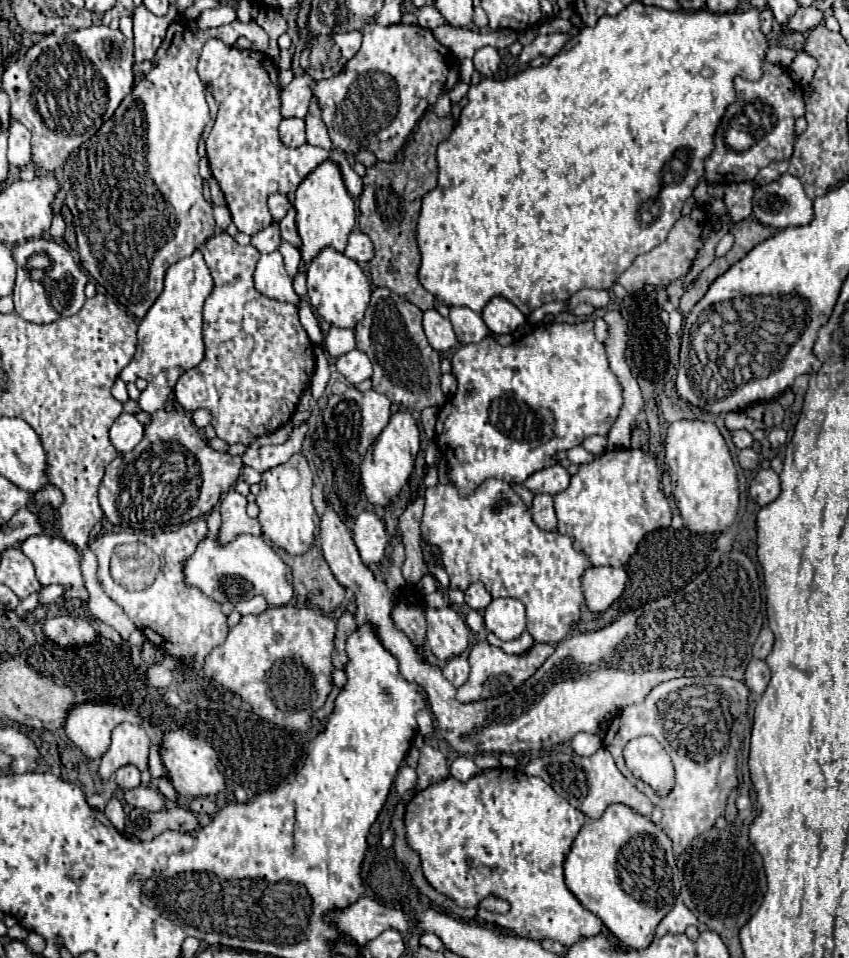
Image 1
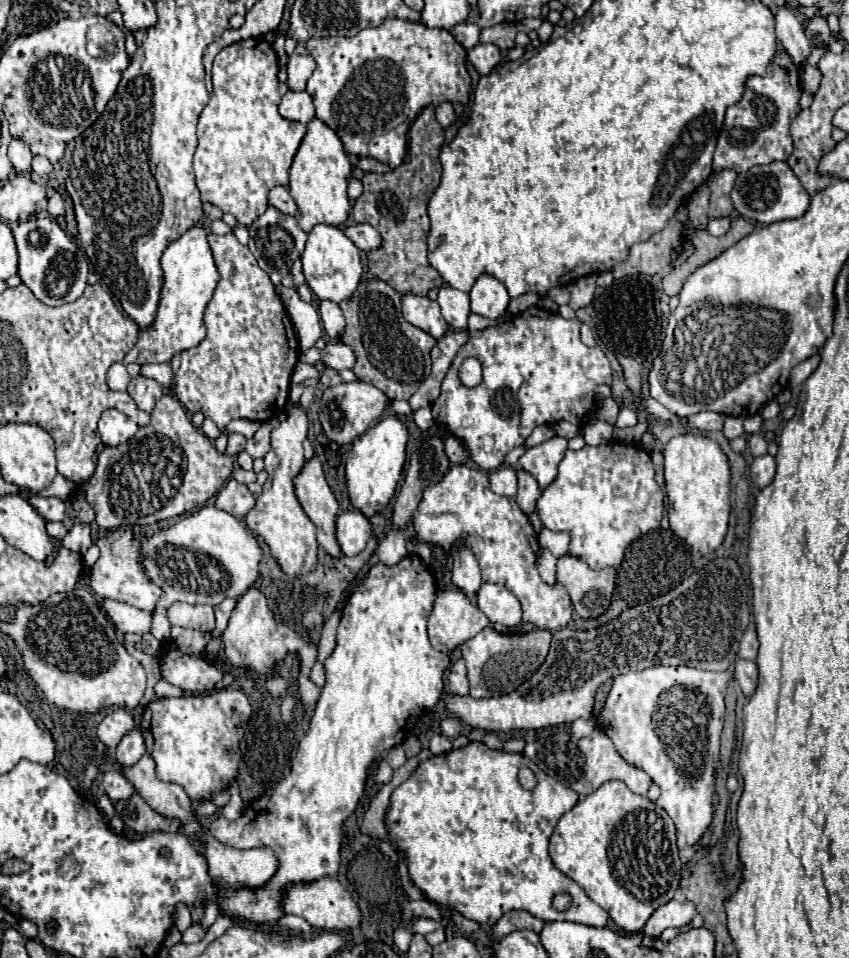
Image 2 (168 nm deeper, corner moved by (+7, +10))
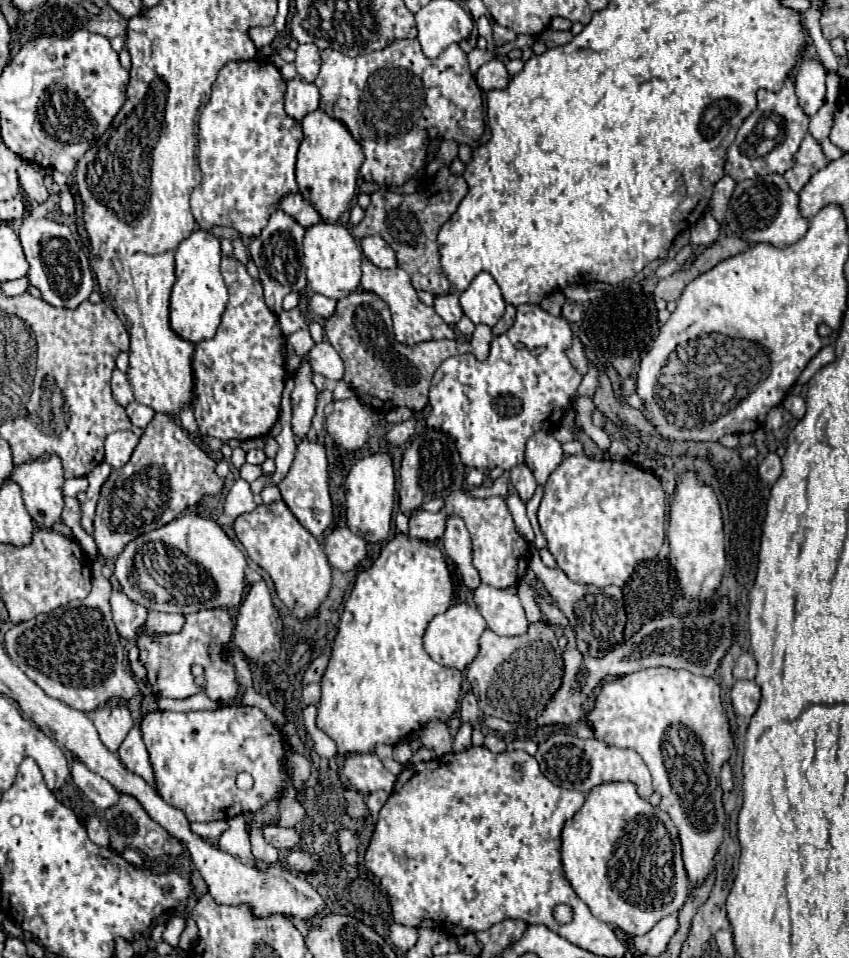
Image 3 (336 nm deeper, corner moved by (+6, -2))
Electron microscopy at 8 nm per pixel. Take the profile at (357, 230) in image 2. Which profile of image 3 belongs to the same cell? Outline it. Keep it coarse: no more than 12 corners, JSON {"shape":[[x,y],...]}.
{"shape":[[380,236],[360,242],[364,256],[378,268],[396,268],[392,248]]}

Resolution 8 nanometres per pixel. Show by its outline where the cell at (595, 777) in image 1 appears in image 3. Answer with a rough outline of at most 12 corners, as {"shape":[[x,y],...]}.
{"shape":[[554,734],[534,756],[540,772],[588,794],[632,782],[652,796],[646,764],[632,750]]}

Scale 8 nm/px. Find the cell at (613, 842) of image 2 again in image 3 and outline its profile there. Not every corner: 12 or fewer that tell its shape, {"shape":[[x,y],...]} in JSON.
{"shape":[[628,782],[564,824],[590,912],[642,936],[688,896],[678,830]]}

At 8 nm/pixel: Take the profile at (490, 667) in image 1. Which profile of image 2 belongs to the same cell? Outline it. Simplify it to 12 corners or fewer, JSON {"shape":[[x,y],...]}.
{"shape":[[483,628],[461,646],[473,698],[517,690],[551,632]]}

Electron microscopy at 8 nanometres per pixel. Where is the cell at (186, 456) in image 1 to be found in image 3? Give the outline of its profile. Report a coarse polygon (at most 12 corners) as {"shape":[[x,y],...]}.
{"shape":[[156,414],[100,490],[94,540],[118,556],[224,478]]}

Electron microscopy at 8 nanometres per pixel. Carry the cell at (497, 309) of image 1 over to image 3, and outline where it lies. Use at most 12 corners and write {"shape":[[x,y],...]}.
{"shape":[[488,272],[462,292],[474,324],[494,326],[504,314],[502,292]]}

